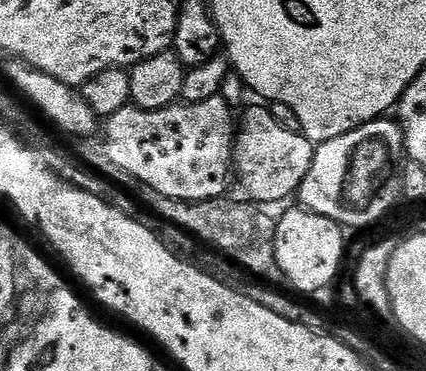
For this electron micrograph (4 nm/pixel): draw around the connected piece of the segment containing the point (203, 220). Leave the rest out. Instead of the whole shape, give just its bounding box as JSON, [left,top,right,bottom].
[119,174,282,284]

